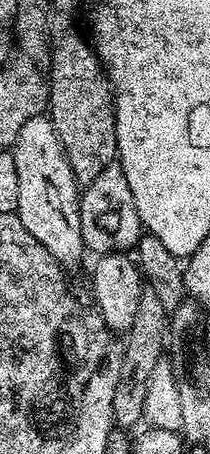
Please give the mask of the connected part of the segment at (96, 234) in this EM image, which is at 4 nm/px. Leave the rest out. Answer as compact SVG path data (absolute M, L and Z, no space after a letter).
M118 163L105 167L105 171L101 171L93 183L85 186L79 198L79 214L83 248L88 254L126 254L138 246L144 232L137 207L133 203L133 191L129 191L129 179L125 179L125 171Z

